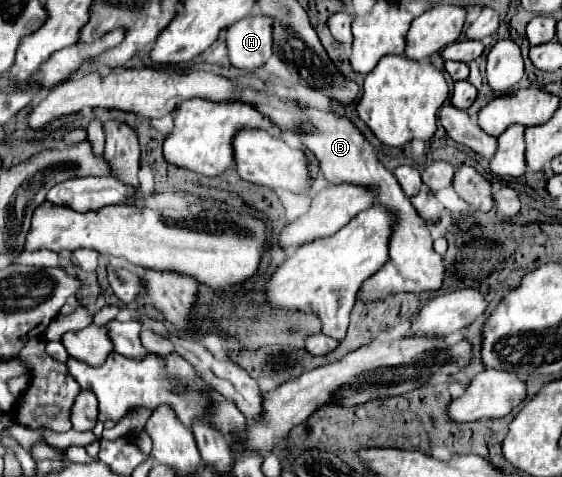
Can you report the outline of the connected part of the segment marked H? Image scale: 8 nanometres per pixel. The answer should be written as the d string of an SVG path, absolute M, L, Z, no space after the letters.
M246 16L226 30L230 62L238 68L256 70L272 56L272 20Z

